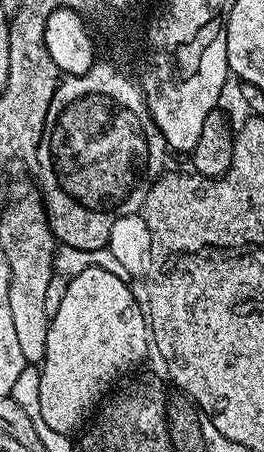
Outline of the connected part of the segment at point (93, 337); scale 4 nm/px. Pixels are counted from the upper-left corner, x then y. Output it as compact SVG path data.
M88 268L66 283L63 302L59 302L59 310L55 310L49 322L47 362L39 368L39 410L51 430L66 434L76 433L90 419L94 409L106 399L110 389L129 374L124 372L129 372L136 364L143 363L145 355L151 352L151 333L142 301L140 304L133 297L132 290L125 282L122 277L102 268Z

